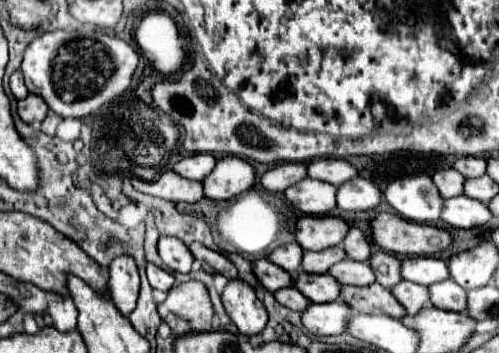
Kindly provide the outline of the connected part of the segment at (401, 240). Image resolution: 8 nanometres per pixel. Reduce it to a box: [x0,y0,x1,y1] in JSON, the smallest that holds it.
[372,212,452,256]

